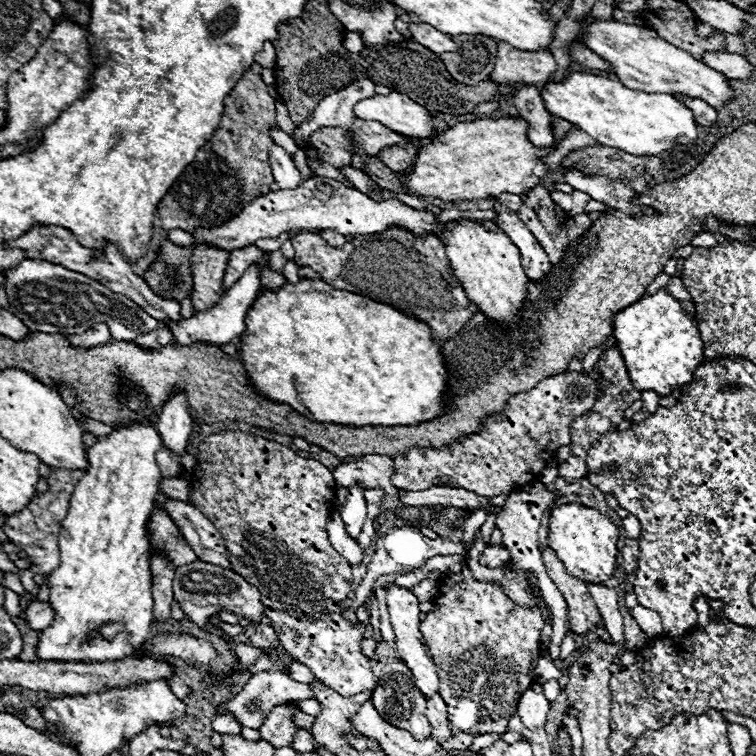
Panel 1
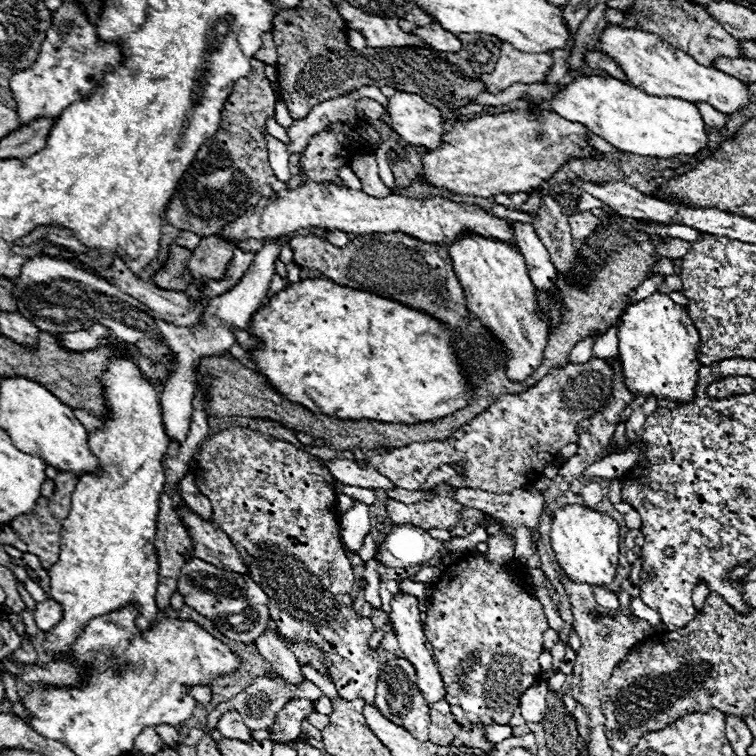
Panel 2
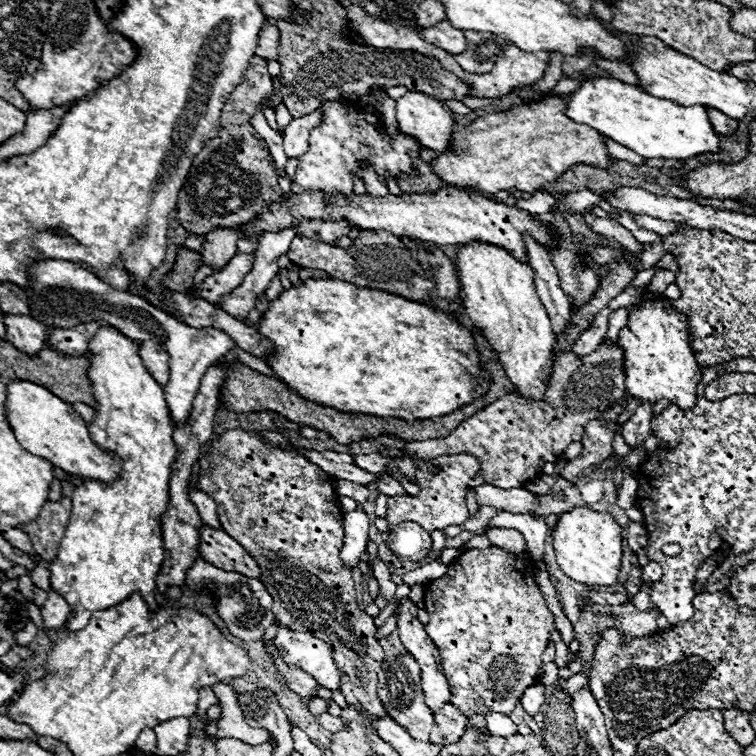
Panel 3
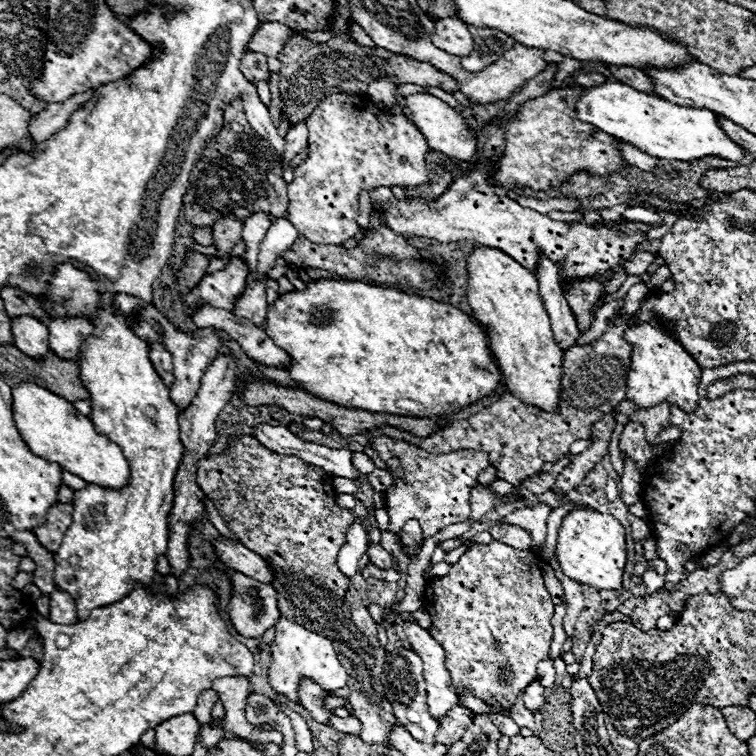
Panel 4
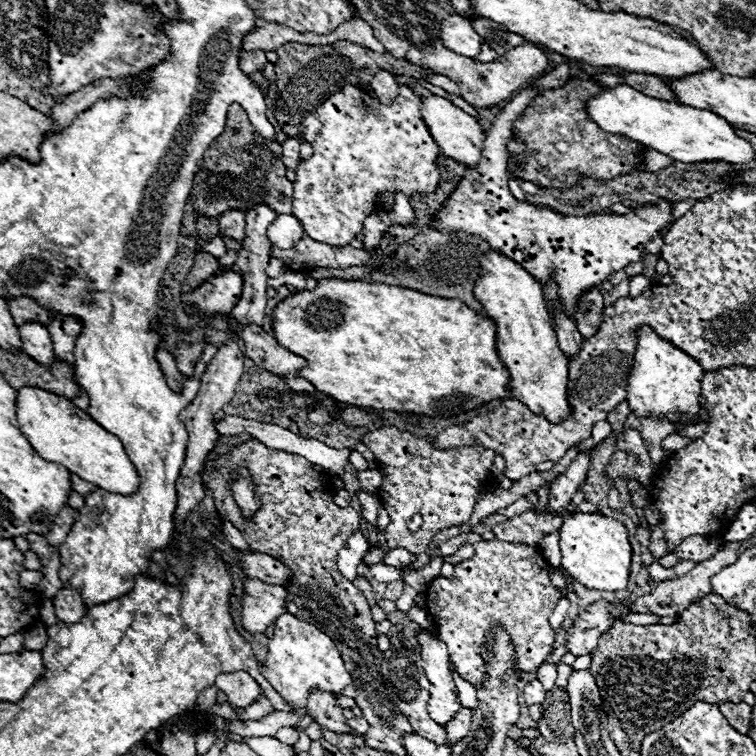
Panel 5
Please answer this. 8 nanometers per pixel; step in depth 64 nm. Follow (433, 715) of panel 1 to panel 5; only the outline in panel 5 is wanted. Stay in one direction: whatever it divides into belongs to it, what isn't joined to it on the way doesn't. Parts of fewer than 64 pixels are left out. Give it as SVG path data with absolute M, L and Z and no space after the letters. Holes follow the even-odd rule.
M460 708L454 718L444 726L446 730L446 738L450 744L456 744L460 738L464 738L464 734L470 730L470 712L468 708Z

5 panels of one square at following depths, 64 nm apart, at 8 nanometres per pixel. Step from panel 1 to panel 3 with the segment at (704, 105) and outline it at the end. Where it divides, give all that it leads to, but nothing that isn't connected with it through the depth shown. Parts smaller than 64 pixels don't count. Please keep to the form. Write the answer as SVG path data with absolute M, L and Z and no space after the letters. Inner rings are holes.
M706 108L708 112L708 118L712 122L712 128L720 134L732 134L736 130L736 122L732 118L728 118L726 114L722 114L720 110L714 110L714 108Z

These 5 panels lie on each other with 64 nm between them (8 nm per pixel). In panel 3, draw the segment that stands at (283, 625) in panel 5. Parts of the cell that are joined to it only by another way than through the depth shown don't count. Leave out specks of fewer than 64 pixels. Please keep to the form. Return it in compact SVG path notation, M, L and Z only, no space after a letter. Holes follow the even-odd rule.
M278 626L274 642L284 650L284 658L288 658L288 662L300 666L300 670L308 672L320 686L330 690L338 688L338 668L326 642L320 642L312 634L290 632L284 626Z

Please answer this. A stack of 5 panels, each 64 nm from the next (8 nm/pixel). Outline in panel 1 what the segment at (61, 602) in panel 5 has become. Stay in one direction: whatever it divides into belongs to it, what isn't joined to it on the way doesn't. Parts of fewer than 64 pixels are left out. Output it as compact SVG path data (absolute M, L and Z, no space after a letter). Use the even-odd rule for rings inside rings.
M30 602L24 610L24 620L32 630L44 630L52 624L54 612L48 602Z

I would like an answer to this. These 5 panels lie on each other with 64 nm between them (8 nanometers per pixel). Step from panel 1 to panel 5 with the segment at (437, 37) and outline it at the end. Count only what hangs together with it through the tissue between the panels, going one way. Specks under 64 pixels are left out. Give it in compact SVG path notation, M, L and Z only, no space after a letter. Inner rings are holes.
M448 16L440 22L440 40L442 44L462 56L476 56L480 52L480 38L474 34L470 20L462 16Z

